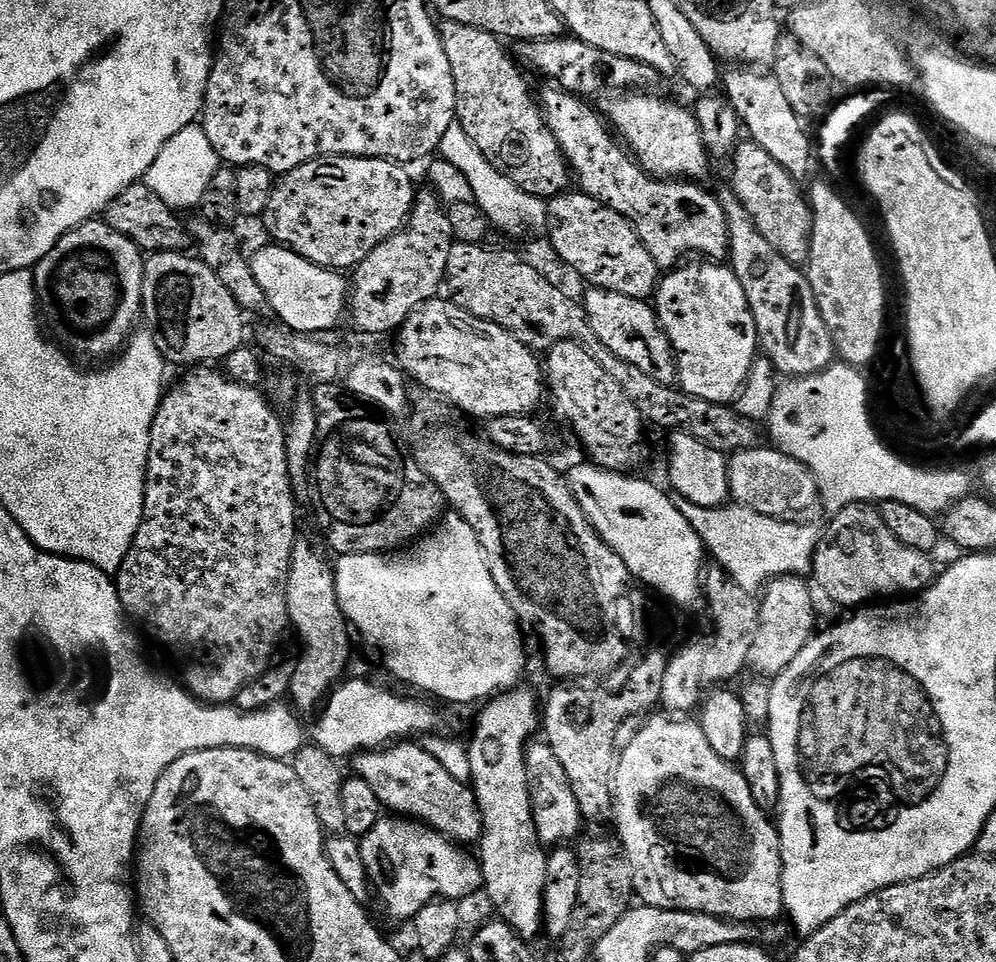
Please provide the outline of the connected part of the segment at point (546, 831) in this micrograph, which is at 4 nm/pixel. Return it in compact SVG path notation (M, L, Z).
M546 742L536 743L529 743L526 749L526 778L532 790L534 826L541 844L564 846L572 842L568 840L575 841L581 835L582 817L578 798L574 798L574 790L570 790L570 778L566 778L566 770L562 770L558 758L554 758L552 747Z

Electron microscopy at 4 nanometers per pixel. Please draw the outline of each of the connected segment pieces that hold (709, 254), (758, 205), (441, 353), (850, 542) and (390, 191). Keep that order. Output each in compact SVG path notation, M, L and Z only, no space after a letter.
M548 86L544 93L539 93L538 103L544 113L544 121L548 129L558 138L558 146L564 151L569 169L580 179L579 191L601 200L607 208L622 214L631 220L636 232L642 238L646 250L650 250L650 258L661 270L672 270L685 259L687 252L697 252L697 257L707 258L712 262L728 260L728 243L730 234L726 226L725 211L722 210L719 197L713 192L704 190L696 182L683 180L657 180L645 172L642 165L636 163L631 152L614 135L607 119L591 108L587 99L575 96L573 92L565 92L559 86Z
M744 142L737 147L731 157L732 174L734 176L733 191L740 204L750 210L750 218L758 226L762 238L786 258L786 262L797 266L807 265L808 252L812 248L812 210L809 201L800 193L801 185L762 146Z
M451 299L427 300L421 308L416 308L410 318L395 333L396 357L394 363L409 381L417 380L425 393L436 398L449 400L456 408L461 408L468 416L481 416L484 422L499 416L523 416L535 413L535 408L546 400L546 376L542 364L536 361L537 353L518 342L502 326L486 322Z
M867 503L849 504L847 508L831 517L828 529L822 532L816 545L816 553L812 556L811 579L816 579L815 587L825 592L836 604L848 610L856 610L861 606L871 605L879 596L896 596L892 598L912 598L923 594L932 587L938 575L938 568L932 565L933 557L927 552L919 552L894 538L894 530L882 522L879 511Z
M323 156L317 160L311 160L294 170L283 173L277 179L276 188L270 194L270 206L266 206L263 214L265 226L268 228L271 239L279 244L280 247L288 248L294 254L298 254L318 266L333 270L345 270L344 268L348 268L347 270L355 269L356 265L361 264L376 247L382 242L389 240L395 232L400 231L407 222L408 215L412 213L418 188L417 185L412 185L412 176L408 172L411 171L405 165L396 164L392 160L379 160L378 158L366 158L365 156Z

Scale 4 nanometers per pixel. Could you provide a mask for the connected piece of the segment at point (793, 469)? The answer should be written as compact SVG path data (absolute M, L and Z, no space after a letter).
M757 446L747 448L741 452L734 452L728 456L728 494L739 507L749 508L763 516L769 516L775 520L792 520L800 518L803 512L808 512L812 507L817 507L818 493L816 491L816 479L810 469L802 462L790 458L786 453L775 446Z

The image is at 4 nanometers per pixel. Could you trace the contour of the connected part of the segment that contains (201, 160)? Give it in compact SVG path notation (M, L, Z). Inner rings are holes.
M194 123L189 128L182 129L154 158L146 177L146 183L162 202L166 202L170 207L183 210L192 208L203 201L206 190L214 178L214 174L219 172L222 167L220 155L210 146L210 138L206 138L203 127L199 123Z

